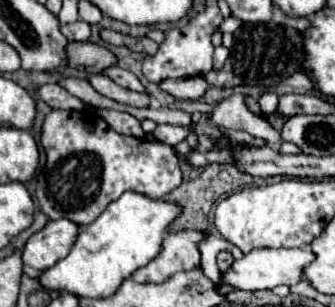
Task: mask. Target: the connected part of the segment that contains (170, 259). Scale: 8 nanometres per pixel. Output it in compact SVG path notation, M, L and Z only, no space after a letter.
M178 231L168 233L162 253L146 267L138 269L132 279L138 283L164 283L174 273L192 271L200 267L198 243L204 239L202 231Z

